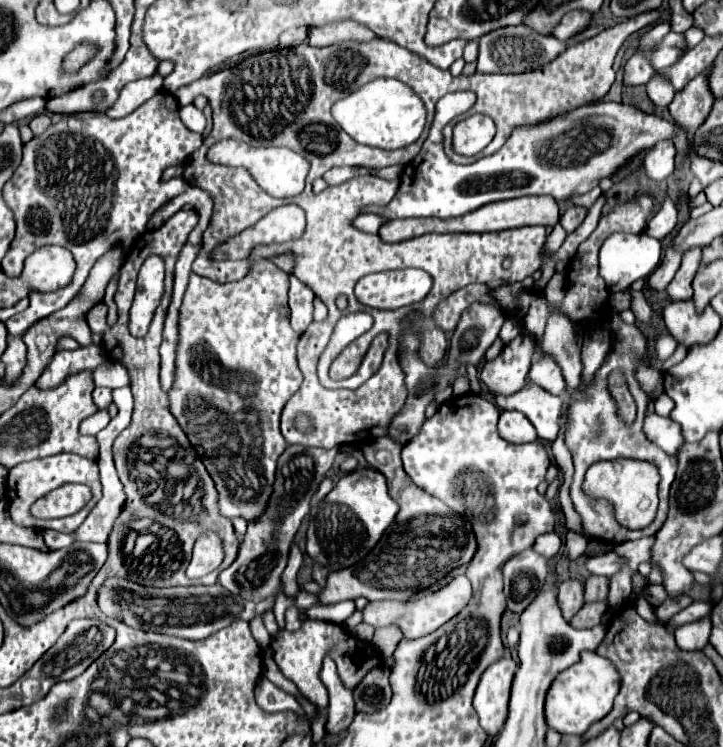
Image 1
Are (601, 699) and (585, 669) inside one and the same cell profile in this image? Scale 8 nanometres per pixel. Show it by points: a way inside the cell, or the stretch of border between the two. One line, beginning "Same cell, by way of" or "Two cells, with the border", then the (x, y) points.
Same cell, by way of (592, 683)

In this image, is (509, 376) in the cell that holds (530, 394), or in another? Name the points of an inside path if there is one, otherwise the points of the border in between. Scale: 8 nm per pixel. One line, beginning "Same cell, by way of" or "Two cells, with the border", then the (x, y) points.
Two cells, with the border (492, 398), (499, 395), (511, 396), (512, 394), (518, 392), (518, 390), (521, 390), (528, 380)

